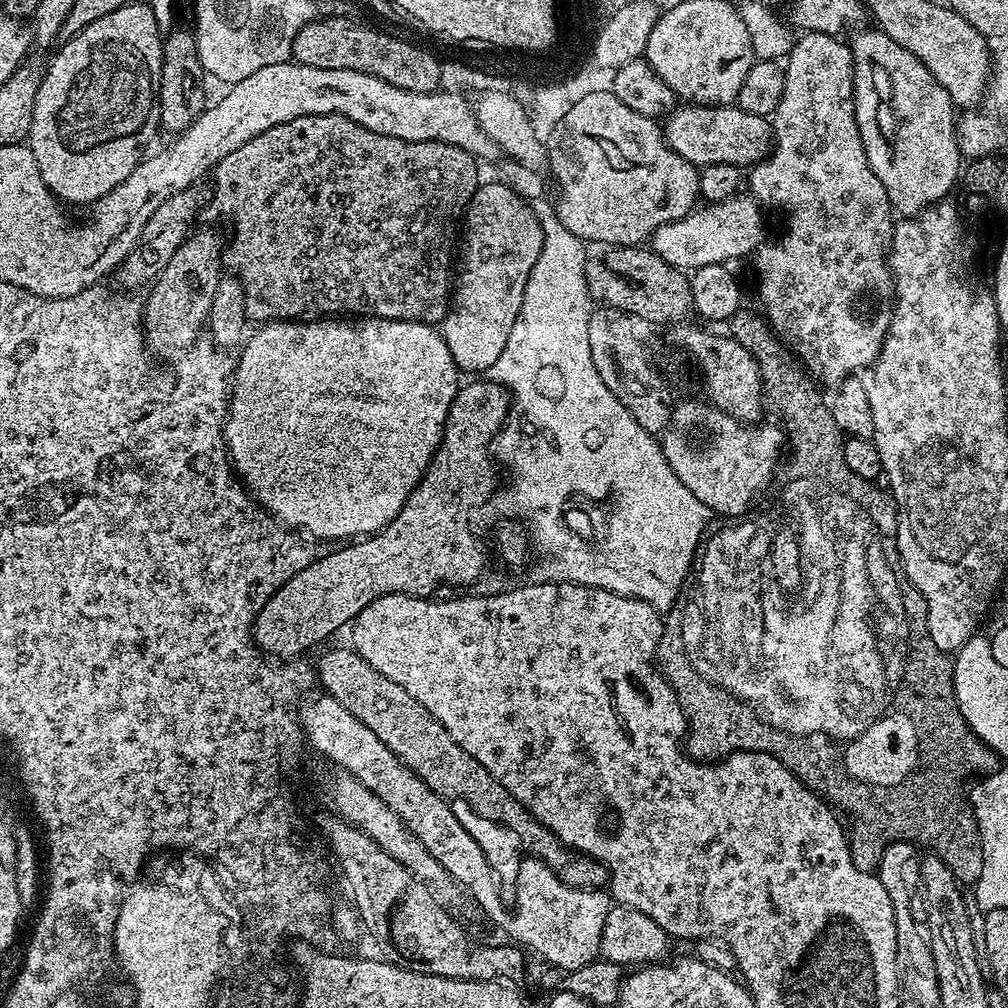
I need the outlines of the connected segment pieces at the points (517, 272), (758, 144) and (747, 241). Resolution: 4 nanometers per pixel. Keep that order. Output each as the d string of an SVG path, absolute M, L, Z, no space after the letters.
M482 185L472 192L472 201L468 204L466 215L462 220L462 240L464 236L464 261L458 264L458 279L454 284L454 295L450 300L450 311L442 321L442 335L446 346L450 346L450 354L454 358L457 368L464 374L484 374L494 362L498 362L498 357L502 355L502 350L510 338L510 330L514 330L514 322L518 318L518 310L522 310L522 294L526 294L526 282L530 278L530 270L534 270L534 264L538 262L542 254L543 230L539 225L538 218L532 209L531 203L519 191L509 188L506 185Z
M680 106L667 117L663 130L669 146L682 154L686 162L700 168L715 164L733 164L735 168L743 169L745 166L760 163L772 150L771 123L765 117L747 113L737 106Z
M737 194L717 204L700 206L680 220L658 226L650 247L668 265L684 272L714 264L727 265L739 256L751 257L765 243L764 216L760 211L761 205L748 194Z

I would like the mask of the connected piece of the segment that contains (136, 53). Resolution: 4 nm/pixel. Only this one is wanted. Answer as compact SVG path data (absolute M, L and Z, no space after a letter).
M130 2L114 14L106 14L106 18L98 18L98 22L90 22L86 30L82 30L71 40L65 40L55 49L56 57L52 61L47 61L42 86L38 86L38 98L34 98L34 114L32 115L32 125L28 131L27 145L32 149L34 158L38 162L38 170L42 174L42 182L46 182L49 192L56 195L57 200L65 205L88 204L95 205L97 200L102 199L118 182L130 178L130 174L145 159L146 151L144 147L155 138L156 132L160 128L160 98L158 95L158 85L160 83L160 59L164 53L164 42L162 39L162 29L154 18L151 3L136 4Z

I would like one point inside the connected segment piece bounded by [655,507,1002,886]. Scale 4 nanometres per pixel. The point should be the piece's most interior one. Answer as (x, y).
(859, 704)

